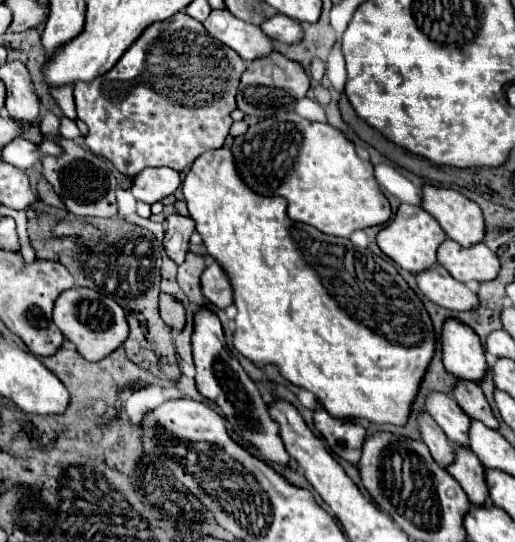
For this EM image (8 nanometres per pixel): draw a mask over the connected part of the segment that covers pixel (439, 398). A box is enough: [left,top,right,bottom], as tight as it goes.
[426,392,470,446]

